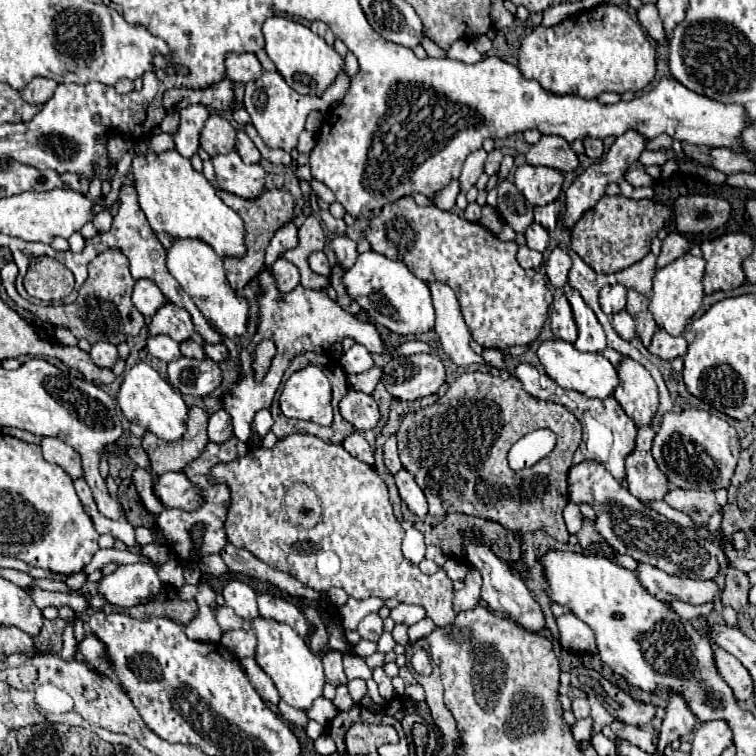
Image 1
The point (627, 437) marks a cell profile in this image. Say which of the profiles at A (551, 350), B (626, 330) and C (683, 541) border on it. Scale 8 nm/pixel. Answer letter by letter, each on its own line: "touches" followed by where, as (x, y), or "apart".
A: touches (589, 396)
B: apart
C: touches (603, 467)

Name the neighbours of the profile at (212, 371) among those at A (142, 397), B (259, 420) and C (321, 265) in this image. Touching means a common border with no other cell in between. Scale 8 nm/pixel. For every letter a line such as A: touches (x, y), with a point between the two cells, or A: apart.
A: touches (173, 387)
B: apart
C: apart

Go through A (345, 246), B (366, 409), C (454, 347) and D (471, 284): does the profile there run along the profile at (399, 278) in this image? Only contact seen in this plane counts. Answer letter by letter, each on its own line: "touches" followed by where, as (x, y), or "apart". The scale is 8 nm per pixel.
A: touches (353, 262)
B: apart
C: touches (433, 306)
D: touches (403, 263)

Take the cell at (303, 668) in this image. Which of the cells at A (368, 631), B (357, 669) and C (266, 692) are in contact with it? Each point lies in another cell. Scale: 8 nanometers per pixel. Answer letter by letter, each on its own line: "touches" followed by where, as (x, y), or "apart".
A: apart
B: apart
C: touches (269, 676)

